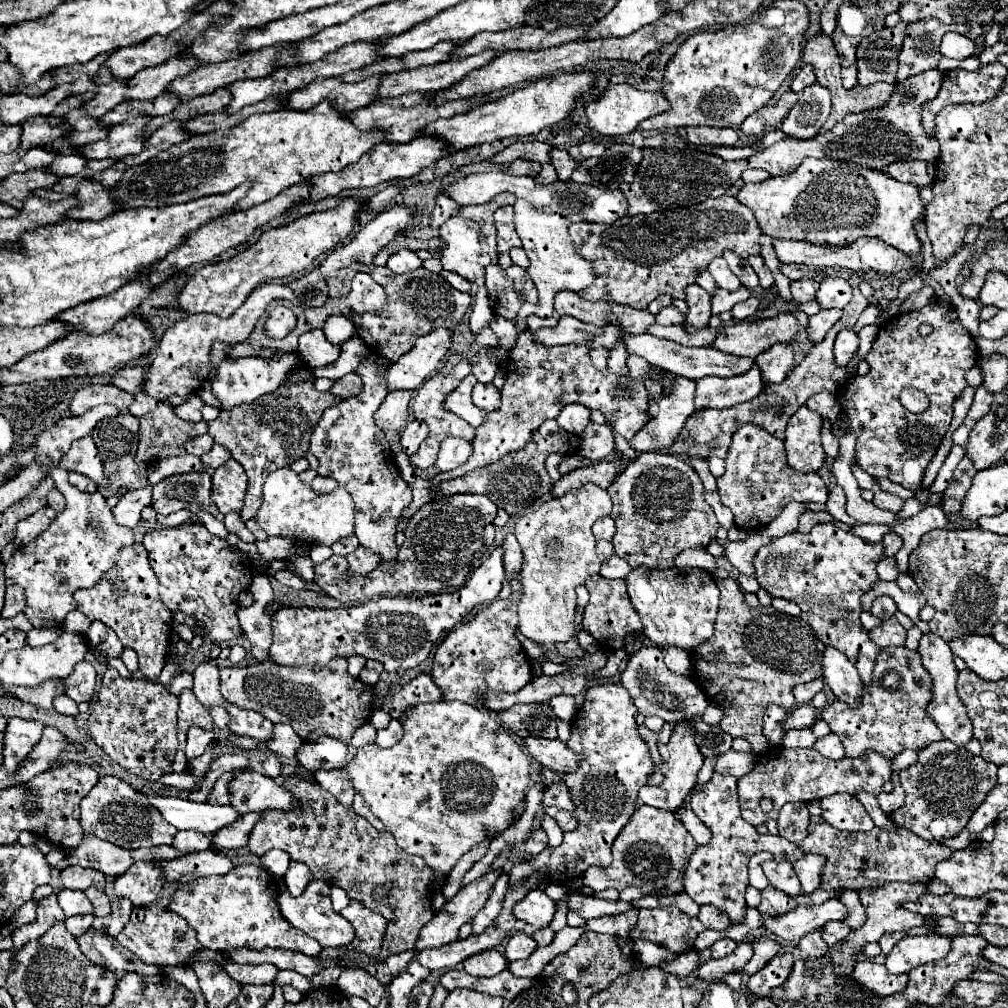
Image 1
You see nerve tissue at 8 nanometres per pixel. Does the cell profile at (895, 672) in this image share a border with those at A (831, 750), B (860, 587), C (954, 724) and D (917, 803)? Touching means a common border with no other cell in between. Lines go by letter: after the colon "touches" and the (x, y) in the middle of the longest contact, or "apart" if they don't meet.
A: touches (840, 741)
B: touches (874, 668)
C: touches (929, 694)
D: touches (930, 743)

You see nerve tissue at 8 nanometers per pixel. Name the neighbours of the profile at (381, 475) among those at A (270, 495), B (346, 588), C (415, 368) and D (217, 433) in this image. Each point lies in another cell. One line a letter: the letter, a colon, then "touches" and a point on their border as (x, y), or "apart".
A: touches (353, 505)
B: touches (397, 554)
C: touches (385, 382)
D: touches (319, 418)

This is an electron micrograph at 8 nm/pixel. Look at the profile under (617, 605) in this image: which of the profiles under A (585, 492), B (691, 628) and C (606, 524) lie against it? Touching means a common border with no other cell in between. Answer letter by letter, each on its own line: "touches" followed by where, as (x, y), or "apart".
A: touches (591, 576)
B: touches (632, 605)
C: apart

